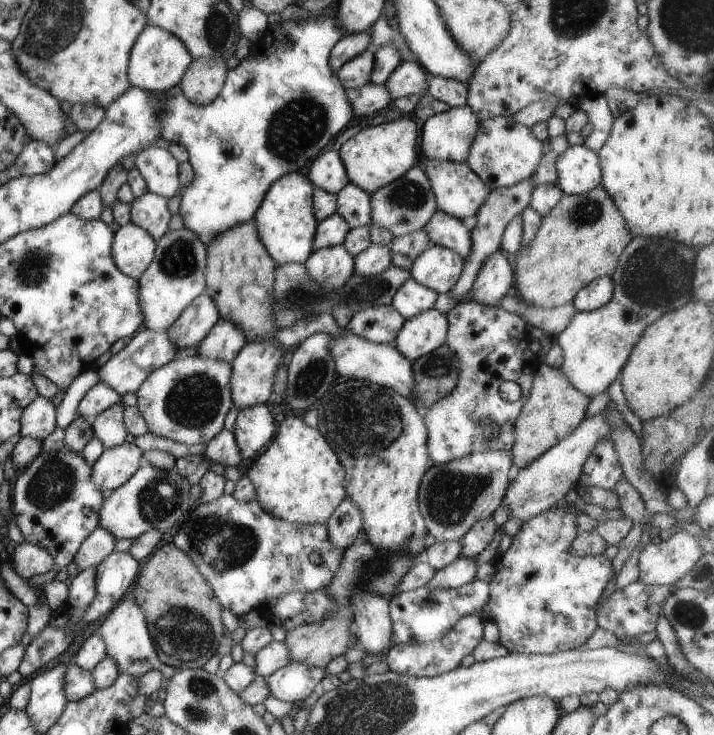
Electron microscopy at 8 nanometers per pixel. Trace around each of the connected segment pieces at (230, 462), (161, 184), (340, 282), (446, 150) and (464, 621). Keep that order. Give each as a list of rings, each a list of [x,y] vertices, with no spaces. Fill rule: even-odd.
[[[222,429],[210,442],[206,443],[203,453],[206,460],[222,466],[238,466],[242,462],[242,454],[234,433]]]
[[[148,148],[135,157],[135,166],[144,177],[147,191],[170,199],[181,190],[180,163],[164,148]]]
[[[340,243],[316,250],[303,263],[308,276],[330,292],[334,288],[342,288],[355,273],[354,258]]]
[[[470,106],[450,107],[424,123],[422,152],[430,160],[466,163],[478,130],[480,121]]]
[[[466,614],[454,624],[444,638],[426,644],[396,644],[386,652],[386,664],[392,672],[406,676],[433,677],[444,674],[460,666],[462,658],[472,655],[472,651],[483,639],[484,619],[477,614]]]

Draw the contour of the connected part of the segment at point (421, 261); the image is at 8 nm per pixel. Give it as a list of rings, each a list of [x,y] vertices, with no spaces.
[[[431,245],[419,254],[410,269],[416,282],[439,293],[445,293],[458,282],[465,261],[457,252]]]

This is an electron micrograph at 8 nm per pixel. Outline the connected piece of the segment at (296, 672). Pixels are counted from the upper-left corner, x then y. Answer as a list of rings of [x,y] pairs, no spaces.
[[[291,662],[275,670],[270,676],[264,677],[270,696],[285,702],[304,700],[319,688],[322,678],[325,677],[325,668],[314,668]]]

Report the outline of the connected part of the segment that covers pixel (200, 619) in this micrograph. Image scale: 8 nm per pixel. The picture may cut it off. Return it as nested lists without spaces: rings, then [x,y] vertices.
[[[172,542],[158,546],[141,567],[142,570],[135,580],[135,601],[146,615],[150,638],[157,648],[160,662],[173,666],[177,671],[202,669],[218,650],[225,628],[221,616],[223,606],[212,587],[190,556],[176,548]]]

